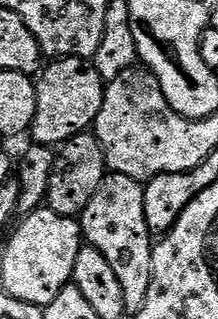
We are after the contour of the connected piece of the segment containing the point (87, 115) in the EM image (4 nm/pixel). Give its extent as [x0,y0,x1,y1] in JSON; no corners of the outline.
[30,58,104,148]

